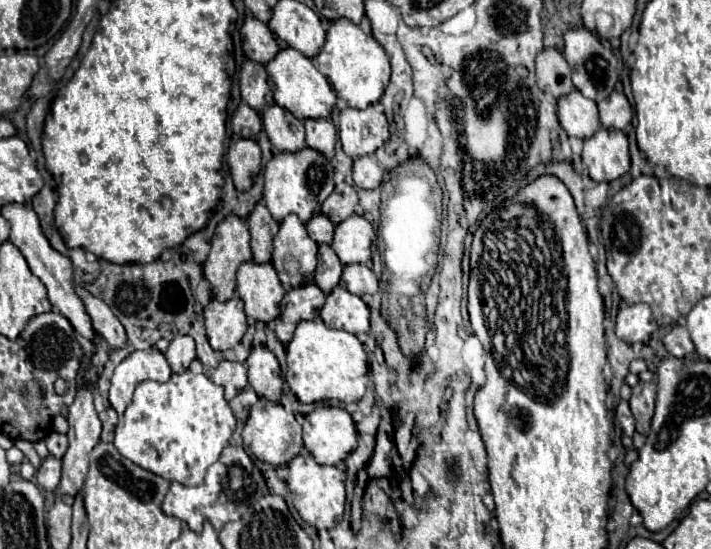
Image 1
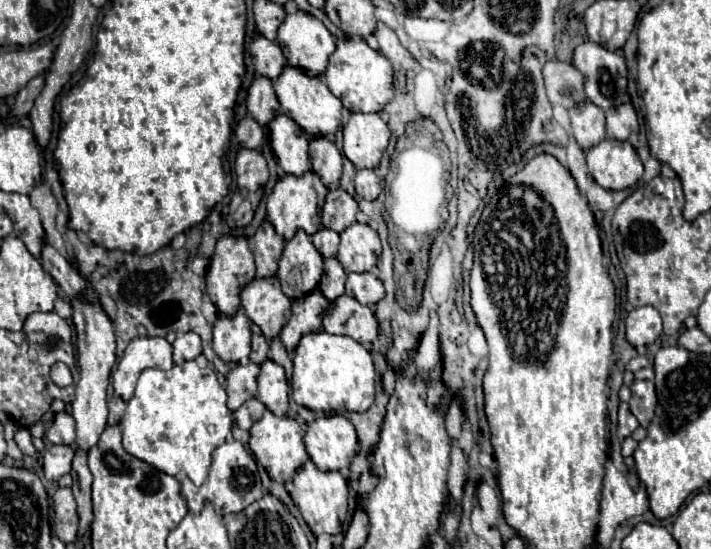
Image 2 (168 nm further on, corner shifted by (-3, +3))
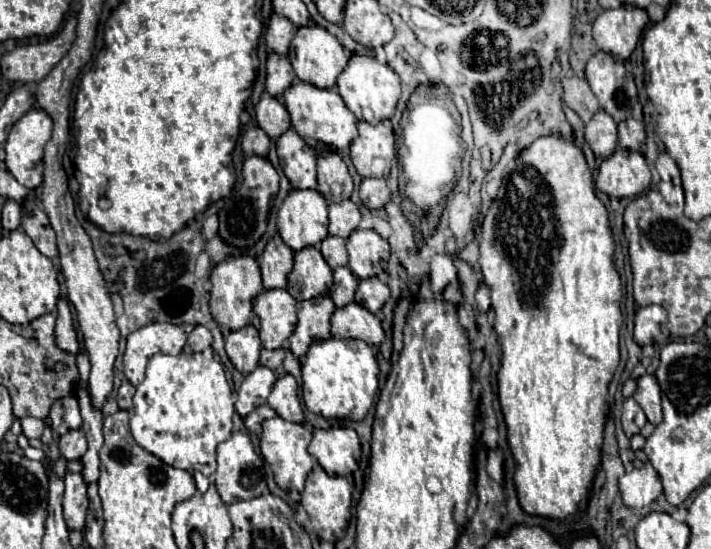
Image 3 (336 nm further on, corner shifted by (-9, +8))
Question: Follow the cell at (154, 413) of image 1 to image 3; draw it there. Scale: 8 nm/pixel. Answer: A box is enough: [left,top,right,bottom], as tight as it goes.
[130,347,234,476]

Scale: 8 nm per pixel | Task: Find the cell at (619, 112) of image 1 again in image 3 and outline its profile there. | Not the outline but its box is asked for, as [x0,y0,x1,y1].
[618,117,646,151]

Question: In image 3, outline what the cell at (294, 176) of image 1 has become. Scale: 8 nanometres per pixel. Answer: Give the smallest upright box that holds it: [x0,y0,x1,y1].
[278,191,328,251]

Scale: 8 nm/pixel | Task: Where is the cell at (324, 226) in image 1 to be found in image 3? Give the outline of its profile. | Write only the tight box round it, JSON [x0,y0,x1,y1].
[320,237,348,269]

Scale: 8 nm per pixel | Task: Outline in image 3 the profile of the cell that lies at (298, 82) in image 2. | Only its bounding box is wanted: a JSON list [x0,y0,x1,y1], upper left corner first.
[284,81,358,151]

